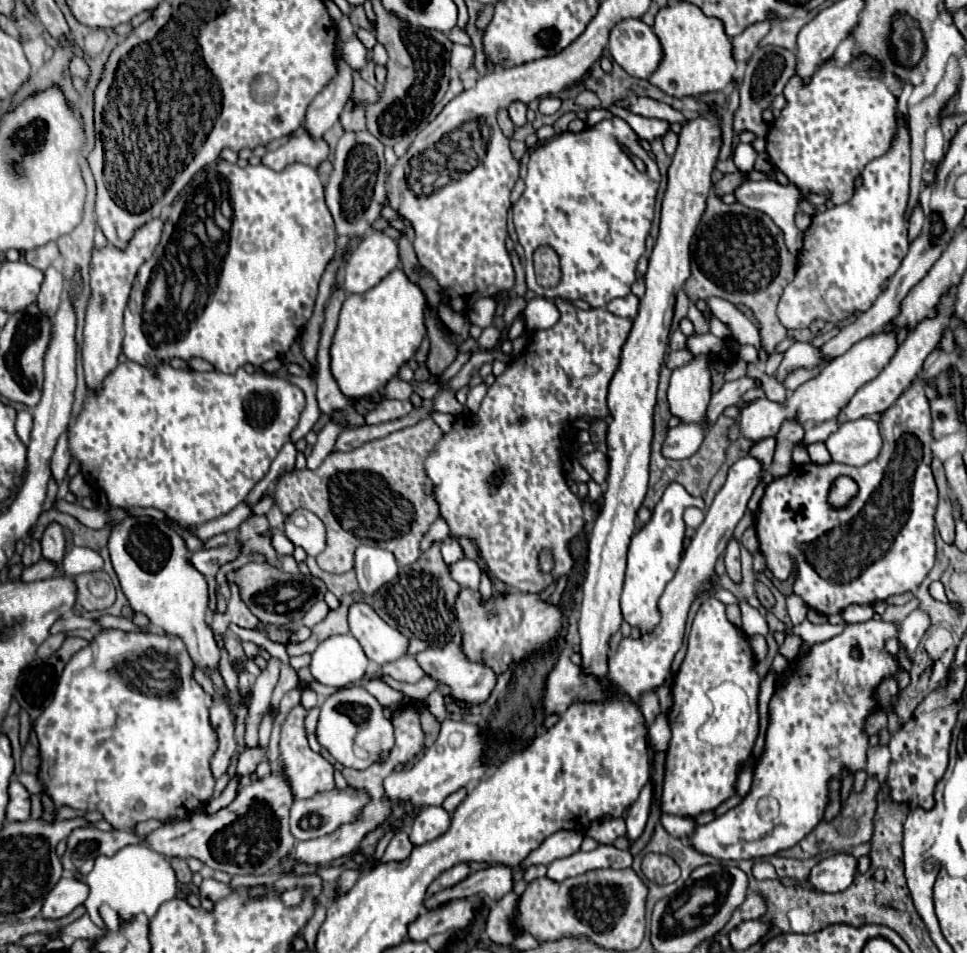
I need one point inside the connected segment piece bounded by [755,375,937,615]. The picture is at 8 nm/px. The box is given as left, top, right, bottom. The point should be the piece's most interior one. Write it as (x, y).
(884, 543)

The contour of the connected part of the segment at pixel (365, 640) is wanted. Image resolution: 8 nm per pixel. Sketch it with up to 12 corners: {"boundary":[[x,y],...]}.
{"boundary":[[365,601],[349,605],[349,627],[379,665],[407,653],[407,637]]}

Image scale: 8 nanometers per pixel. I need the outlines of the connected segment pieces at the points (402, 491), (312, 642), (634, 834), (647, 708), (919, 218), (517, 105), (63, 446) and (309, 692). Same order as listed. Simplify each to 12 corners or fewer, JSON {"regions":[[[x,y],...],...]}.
{"regions":[[[429,419],[279,479],[281,513],[327,527],[317,555],[351,571],[359,545],[401,567],[439,517]],[[347,605],[329,611],[311,629],[305,643],[291,645],[289,655],[311,653],[323,639],[347,633]],[[650,779],[627,811],[627,837],[639,839],[653,798]],[[655,693],[643,695],[643,713],[647,725],[661,713]],[[917,205],[909,217],[909,239],[925,227],[925,213]],[[521,101],[509,105],[509,117],[517,127],[527,123],[527,105]],[[67,433],[57,441],[51,459],[51,473],[63,481],[69,463]],[[305,681],[297,683],[301,703],[311,709],[319,703],[317,693]]]}

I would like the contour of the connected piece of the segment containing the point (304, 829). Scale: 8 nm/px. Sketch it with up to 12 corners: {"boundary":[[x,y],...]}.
{"boundary":[[351,787],[293,801],[295,843],[355,821],[367,793]]}

